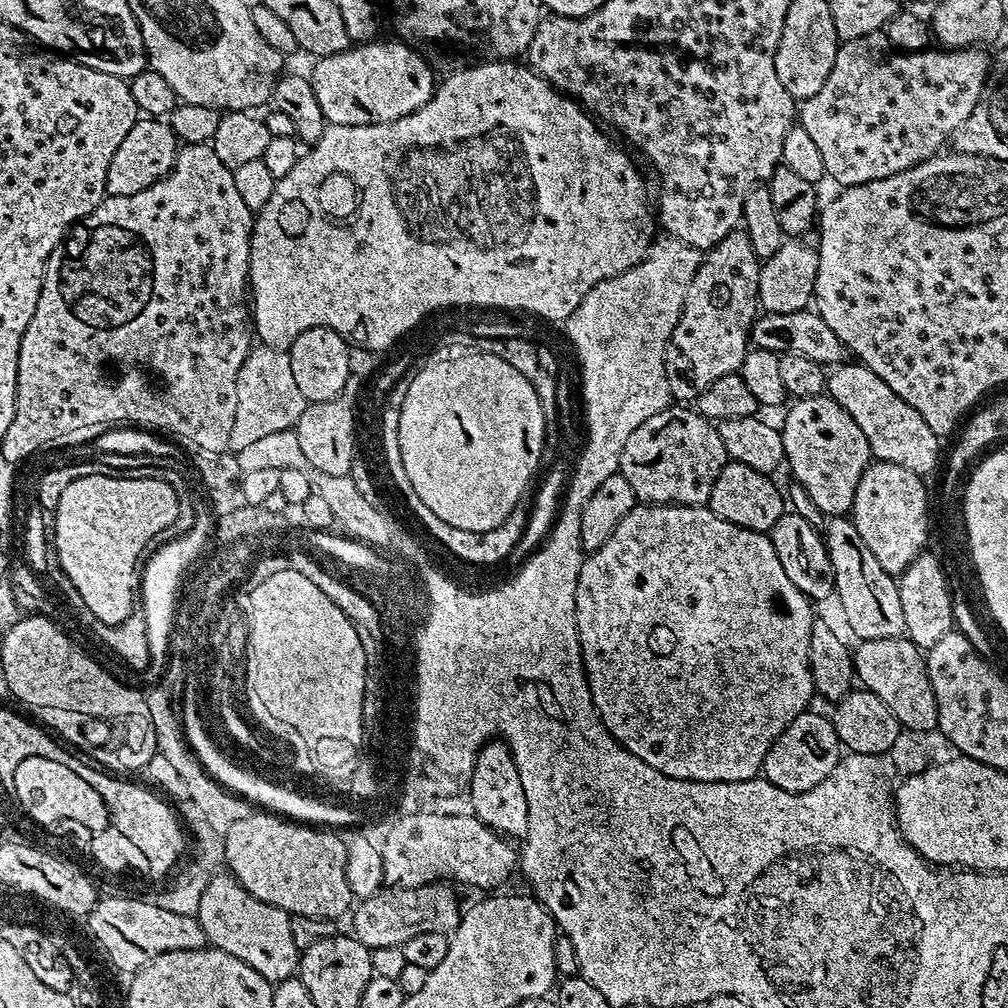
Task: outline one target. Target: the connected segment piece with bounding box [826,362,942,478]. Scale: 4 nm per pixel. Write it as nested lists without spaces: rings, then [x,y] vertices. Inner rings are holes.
[[[859,362],[835,365],[827,373],[826,392],[838,406],[842,406],[842,410],[846,410],[846,414],[850,414],[850,418],[854,418],[854,422],[858,422],[858,430],[866,434],[866,442],[876,460],[914,470],[914,474],[925,478],[931,477],[939,460],[941,463],[941,437],[926,426],[922,414],[918,414],[914,406],[902,402],[902,398],[898,398],[898,394],[894,394],[894,390],[890,390],[890,386],[886,386],[886,382],[866,365]]]

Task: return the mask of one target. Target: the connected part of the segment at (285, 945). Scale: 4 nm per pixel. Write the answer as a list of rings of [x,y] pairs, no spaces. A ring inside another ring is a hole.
[[[216,874],[212,877],[202,894],[195,917],[211,947],[238,958],[262,979],[279,982],[289,979],[297,971],[298,949],[294,946],[293,921],[288,913],[253,899],[231,875]]]

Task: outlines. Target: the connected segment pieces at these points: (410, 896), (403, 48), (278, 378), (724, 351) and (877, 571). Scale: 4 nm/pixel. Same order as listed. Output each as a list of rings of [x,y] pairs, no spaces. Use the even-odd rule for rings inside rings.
[[[434,884],[399,890],[386,900],[375,896],[359,903],[352,920],[353,937],[371,952],[403,947],[406,942],[424,934],[451,937],[460,925],[462,910],[452,897],[442,894],[441,888],[441,885]]]
[[[369,42],[353,47],[347,52],[339,52],[334,56],[322,56],[315,61],[316,69],[310,72],[312,89],[318,94],[318,106],[322,106],[322,114],[329,125],[370,126],[371,124],[390,124],[395,120],[410,116],[426,106],[438,87],[434,69],[415,48],[403,42],[396,44],[380,44]]]
[[[261,344],[253,347],[246,362],[243,363],[238,374],[236,393],[238,407],[235,410],[234,427],[230,432],[228,443],[229,451],[234,454],[253,449],[259,440],[266,437],[291,431],[308,409],[307,400],[294,379],[287,351]]]
[[[744,230],[731,232],[722,242],[711,249],[703,257],[700,269],[686,292],[686,302],[682,314],[678,318],[668,349],[664,355],[664,369],[668,394],[676,402],[696,402],[700,396],[718,382],[718,378],[739,373],[744,355],[750,350],[752,324],[758,315],[760,295],[758,294],[758,278],[762,261],[756,256],[754,246]]]
[[[834,516],[827,523],[828,532],[823,533],[823,538],[836,579],[834,591],[842,598],[852,636],[860,642],[899,641],[904,636],[899,583],[889,572],[882,570],[882,566],[878,566],[878,558],[870,554],[866,542],[862,542],[862,534],[858,534],[848,516]]]

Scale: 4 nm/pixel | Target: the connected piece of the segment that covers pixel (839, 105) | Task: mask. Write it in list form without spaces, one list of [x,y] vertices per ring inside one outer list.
[[[883,31],[845,40],[837,47],[830,78],[826,78],[818,94],[803,101],[798,108],[798,123],[817,144],[829,181],[837,180],[840,186],[851,186],[890,178],[890,174],[898,174],[937,155],[943,149],[940,147],[959,132],[984,92],[990,56],[979,47],[932,51],[905,54],[892,47]]]

